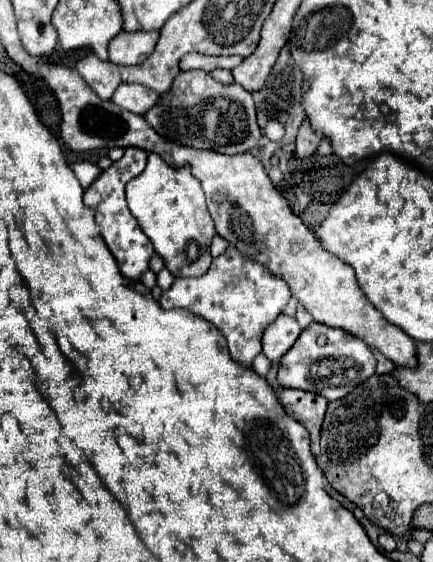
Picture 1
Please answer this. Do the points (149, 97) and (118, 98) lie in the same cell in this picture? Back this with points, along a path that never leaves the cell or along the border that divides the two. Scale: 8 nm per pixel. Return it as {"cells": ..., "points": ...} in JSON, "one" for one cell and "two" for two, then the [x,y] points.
{"cells":"one","points":[[138,94]]}

